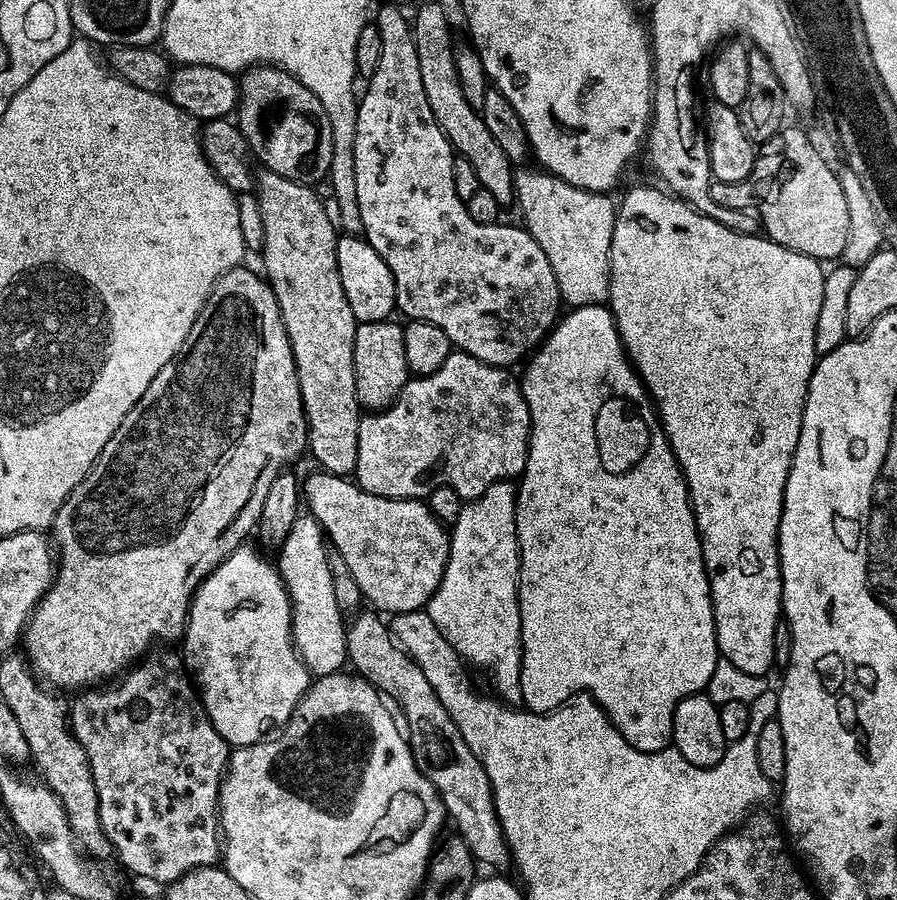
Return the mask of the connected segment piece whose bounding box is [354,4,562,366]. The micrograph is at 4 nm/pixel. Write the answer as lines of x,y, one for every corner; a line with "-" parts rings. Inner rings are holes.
388,4
385,8
378,9
377,12
375,9
374,23
382,38
382,58
378,58
378,66
374,70
374,74
367,77
368,93
359,97
358,122
354,134
355,185
357,187
358,210
361,211
362,235
370,246
374,246
374,250
378,250
382,262
386,262
386,266
390,266
390,274
394,274
396,307
399,315
408,316
404,318
409,321
425,320
438,326
448,335
452,345
468,356
478,358
487,364
513,366
512,364
518,363
520,359
523,361
551,333
561,315
562,301
556,275
550,266
550,258
546,258
546,254
542,254
542,246
538,246
538,242
534,242
534,238
529,234
527,228
523,226
515,228
512,224
504,224
505,222
483,224
482,222
474,222
474,218
470,218
468,205
458,196
454,186
454,166
452,165
454,149
452,143
444,137
444,131
438,126
438,122
430,110
430,102
426,102
426,90
422,90
422,74
418,70
418,50
412,37
409,17
404,17
402,9

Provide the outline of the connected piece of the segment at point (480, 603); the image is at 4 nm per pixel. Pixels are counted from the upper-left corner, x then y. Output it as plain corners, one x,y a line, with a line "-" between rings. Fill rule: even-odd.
499,480
494,482
494,486
490,486
486,490
486,494
482,494
477,500
467,501
461,507
455,524
451,525
450,528
448,561
444,567
440,585
426,605
426,611
430,614
430,618
434,618
434,626
438,626
438,631
442,633
442,638
446,638
446,642
450,642
450,646
454,646
454,650
460,655
461,660
469,665
477,664
478,667
485,668
492,675
492,684
500,691
498,693
499,699
508,706
520,706
524,703
522,698
522,678
520,677
522,674
522,630
520,629
520,597
518,595
520,586
520,539
516,533
517,491
517,485
512,480

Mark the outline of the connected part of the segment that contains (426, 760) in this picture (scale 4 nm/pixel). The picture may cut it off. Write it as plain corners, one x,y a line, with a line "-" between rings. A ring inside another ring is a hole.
364,610
351,617
346,628
347,663
353,664
356,667
353,668
355,675
363,676
371,682
377,692
395,705
398,712
400,707
399,715
406,729
406,739
408,747
412,749
414,762
439,794
447,819
456,823
455,835
460,836
462,842
466,842
472,859
481,865
489,864
492,867
489,869
504,870
500,868
509,867
510,853
506,838
502,834
502,826
498,822
490,778
482,762
478,762
478,758
470,750
470,746
466,746
466,738
462,738
450,714
446,714
446,706
442,706
434,686
426,682
426,674
422,674
419,666
400,647
393,633
392,636
388,633
387,626
379,618
381,619
372,610

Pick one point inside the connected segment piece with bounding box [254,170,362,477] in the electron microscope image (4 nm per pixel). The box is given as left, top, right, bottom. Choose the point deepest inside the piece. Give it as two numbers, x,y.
299,251

